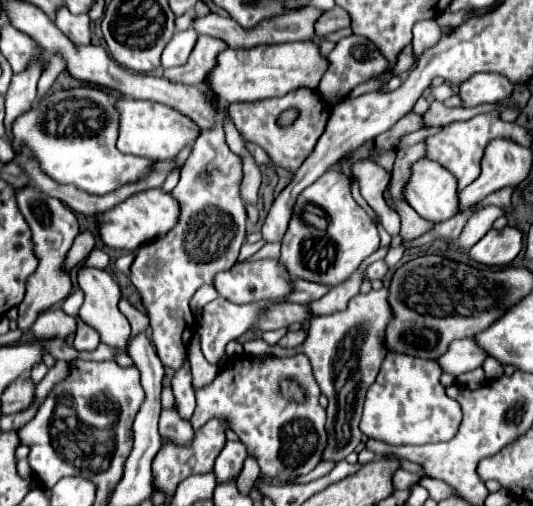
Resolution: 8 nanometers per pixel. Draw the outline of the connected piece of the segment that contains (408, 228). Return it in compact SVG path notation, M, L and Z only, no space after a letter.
M391 181L385 190L385 193L383 193L383 197L385 197L387 203L391 205L391 209L397 211L399 217L401 217L401 233L399 233L401 239L403 239L403 241L411 241L411 239L417 239L417 237L421 237L423 233L431 231L431 229L435 227L435 223L433 223L433 221L425 221L425 219L419 217L407 203L395 199L389 191L390 184Z

